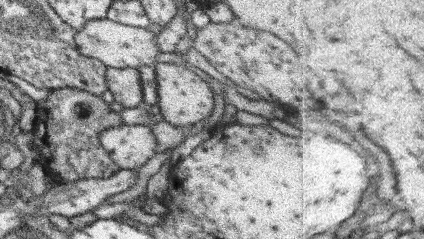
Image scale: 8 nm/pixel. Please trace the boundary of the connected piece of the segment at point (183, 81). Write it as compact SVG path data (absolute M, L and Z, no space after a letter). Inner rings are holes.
M155 63L156 97L161 118L175 127L200 122L212 112L214 98L208 84L196 73L179 63Z

